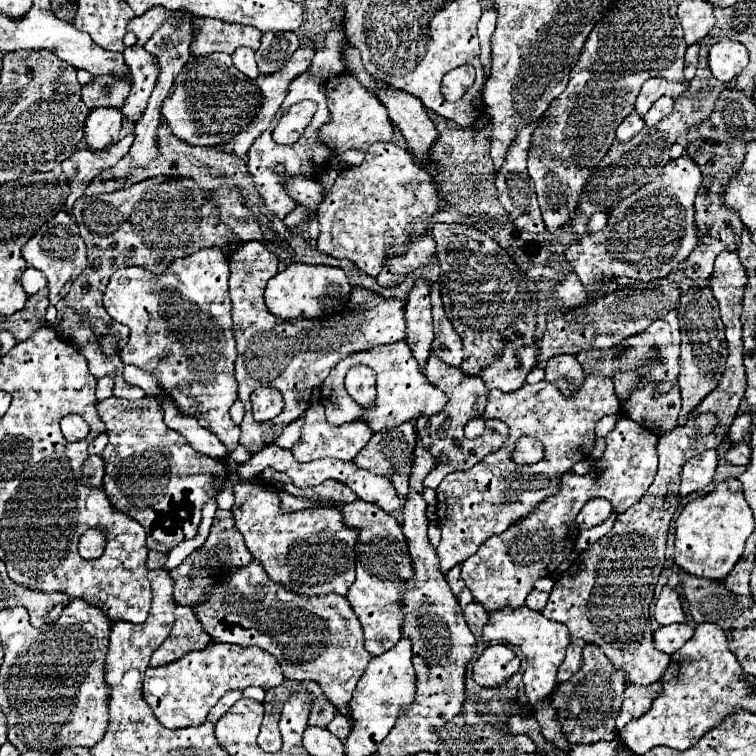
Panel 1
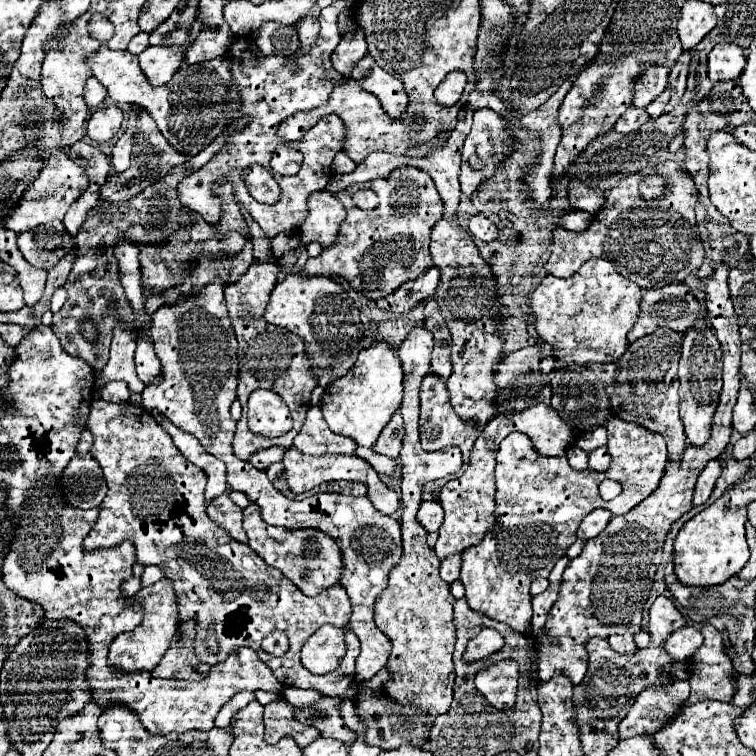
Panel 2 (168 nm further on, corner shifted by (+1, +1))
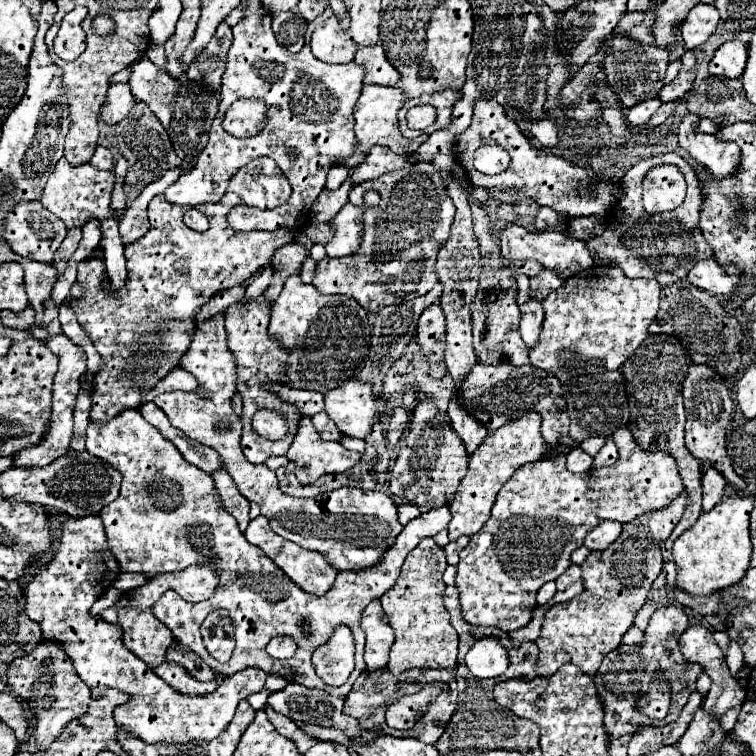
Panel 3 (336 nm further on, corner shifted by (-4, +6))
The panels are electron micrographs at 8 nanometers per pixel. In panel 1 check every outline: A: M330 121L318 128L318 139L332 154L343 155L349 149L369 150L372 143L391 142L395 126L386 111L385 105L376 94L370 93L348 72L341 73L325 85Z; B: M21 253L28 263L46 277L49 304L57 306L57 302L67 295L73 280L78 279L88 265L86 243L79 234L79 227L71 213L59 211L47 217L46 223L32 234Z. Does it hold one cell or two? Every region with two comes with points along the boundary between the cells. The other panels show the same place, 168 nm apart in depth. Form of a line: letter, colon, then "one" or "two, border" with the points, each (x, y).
A: one
B: one

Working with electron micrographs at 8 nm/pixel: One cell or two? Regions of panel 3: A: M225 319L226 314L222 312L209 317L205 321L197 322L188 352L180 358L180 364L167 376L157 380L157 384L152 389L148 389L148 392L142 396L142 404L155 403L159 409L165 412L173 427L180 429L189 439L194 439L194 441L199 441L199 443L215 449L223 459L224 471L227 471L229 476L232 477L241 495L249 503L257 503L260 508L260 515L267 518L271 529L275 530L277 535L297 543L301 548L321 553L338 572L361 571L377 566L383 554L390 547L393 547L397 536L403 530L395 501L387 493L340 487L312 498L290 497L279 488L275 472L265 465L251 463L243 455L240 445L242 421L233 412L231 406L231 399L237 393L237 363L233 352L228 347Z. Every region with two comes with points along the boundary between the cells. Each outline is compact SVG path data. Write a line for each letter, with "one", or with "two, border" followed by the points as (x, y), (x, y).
A: two, border (177, 366), (187, 370), (205, 394), (171, 390), (162, 392), (152, 402)

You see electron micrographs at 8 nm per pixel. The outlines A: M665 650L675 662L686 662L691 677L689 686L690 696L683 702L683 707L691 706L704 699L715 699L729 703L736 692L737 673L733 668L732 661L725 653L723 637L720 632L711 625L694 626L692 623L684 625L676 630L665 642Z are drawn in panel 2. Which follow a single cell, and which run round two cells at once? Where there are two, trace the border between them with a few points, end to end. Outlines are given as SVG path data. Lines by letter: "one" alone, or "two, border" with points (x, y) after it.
A: two, border (699, 627), (703, 641), (686, 662)

